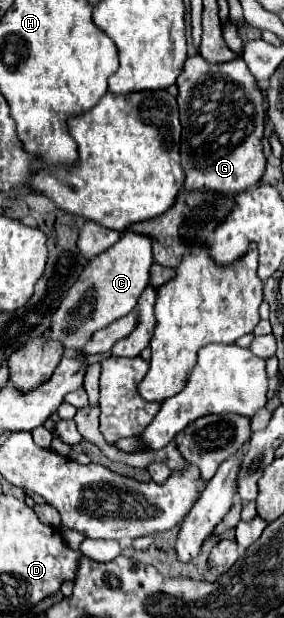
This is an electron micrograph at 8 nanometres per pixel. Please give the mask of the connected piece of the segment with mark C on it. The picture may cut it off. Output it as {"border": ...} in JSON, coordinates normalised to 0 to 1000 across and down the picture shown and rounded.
{"border":[[[444,374],[423,383],[423,390],[401,400],[387,400],[387,406],[366,406],[359,413],[310,422],[275,455],[246,464],[239,477],[218,484],[204,503],[190,506],[169,549],[211,552],[225,558],[225,568],[296,565],[338,536],[380,529],[394,519],[451,510],[479,497],[500,471],[521,461],[528,432],[535,432],[528,383]]]}

